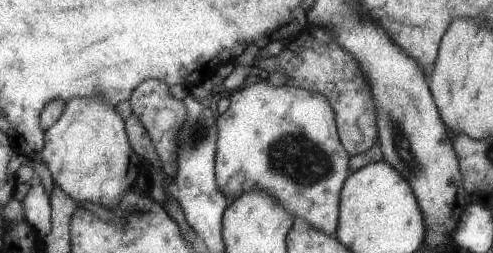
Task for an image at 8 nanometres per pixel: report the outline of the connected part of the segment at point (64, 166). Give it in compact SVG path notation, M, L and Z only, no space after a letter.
M98 96L76 97L65 102L60 117L45 131L43 148L37 155L44 163L55 185L59 185L74 201L88 201L100 207L116 207L122 195L135 183L142 168L142 159L129 146L125 120L116 114L115 106Z

